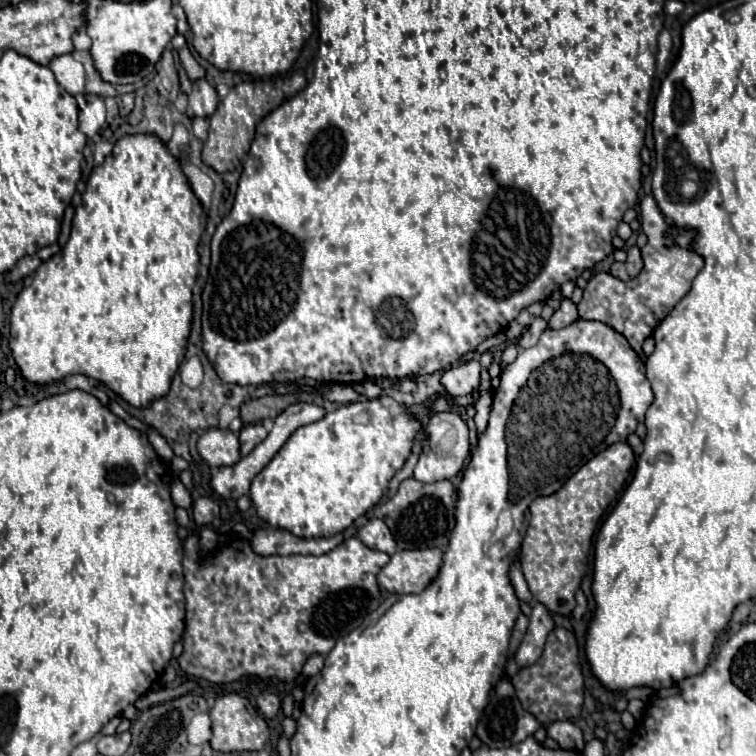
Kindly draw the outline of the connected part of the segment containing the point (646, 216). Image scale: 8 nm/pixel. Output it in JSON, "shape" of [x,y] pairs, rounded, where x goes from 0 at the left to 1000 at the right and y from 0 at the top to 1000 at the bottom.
{"shape":[[[852,261],[847,276],[849,276],[849,306],[857,311],[857,321],[849,329],[852,353],[847,364],[833,372],[815,369],[812,364],[799,358],[783,364],[772,382],[772,393],[765,401],[765,414],[767,422],[786,422],[812,433],[817,440],[823,440],[831,448],[839,464],[849,472],[852,448],[862,443],[870,427],[913,385],[915,369],[929,356],[931,343],[918,329],[902,329],[892,321],[889,311],[894,311],[894,303],[878,292],[862,261]]]}

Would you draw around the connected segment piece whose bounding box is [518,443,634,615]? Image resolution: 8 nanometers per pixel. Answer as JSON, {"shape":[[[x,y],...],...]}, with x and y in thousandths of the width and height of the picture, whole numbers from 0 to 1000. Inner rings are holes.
{"shape":[[[812,586],[802,591],[802,597],[794,597],[786,607],[772,612],[735,652],[709,657],[701,665],[698,702],[690,713],[685,742],[701,784],[706,787],[706,792],[722,800],[725,808],[741,813],[754,813],[759,808],[759,784],[767,776],[770,761],[778,750],[778,729],[788,694],[823,652],[836,615],[839,599],[833,589]]]}

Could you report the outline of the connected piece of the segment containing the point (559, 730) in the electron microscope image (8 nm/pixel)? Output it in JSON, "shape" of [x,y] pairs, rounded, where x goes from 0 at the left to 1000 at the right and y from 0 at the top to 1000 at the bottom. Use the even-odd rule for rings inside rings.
{"shape":[[[733,954],[725,962],[725,972],[733,980],[738,980],[743,991],[757,991],[757,993],[770,993],[772,991],[770,967],[754,954]]]}

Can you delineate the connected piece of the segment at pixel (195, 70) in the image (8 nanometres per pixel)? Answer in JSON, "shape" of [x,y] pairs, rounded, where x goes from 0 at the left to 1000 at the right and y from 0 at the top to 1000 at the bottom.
{"shape":[[[243,62],[238,67],[238,81],[241,81],[241,89],[243,89],[243,94],[246,94],[246,99],[249,99],[251,107],[259,107],[259,104],[270,102],[270,91],[257,81],[257,75],[251,73],[249,62]]]}

